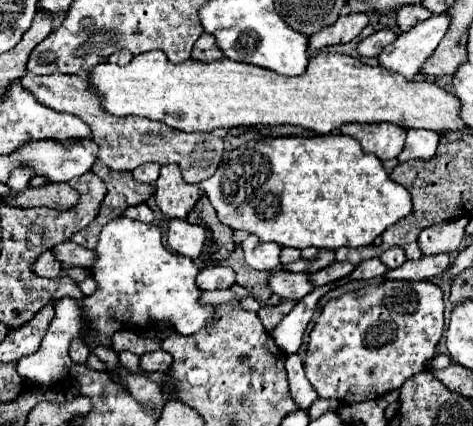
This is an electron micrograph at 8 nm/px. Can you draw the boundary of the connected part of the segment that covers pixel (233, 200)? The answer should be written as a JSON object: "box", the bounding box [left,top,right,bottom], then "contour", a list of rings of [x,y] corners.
{"box":[200,136,410,248],"contour":[[[276,136],[268,140],[250,140],[244,146],[230,150],[214,176],[200,182],[202,192],[208,196],[222,224],[232,230],[246,230],[262,242],[276,242],[290,248],[330,248],[342,246],[362,248],[374,242],[388,226],[410,214],[410,192],[390,180],[382,162],[364,154],[360,142],[352,136]]]}

